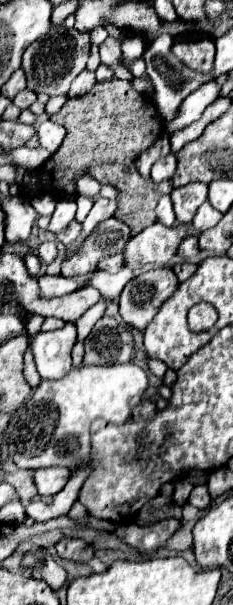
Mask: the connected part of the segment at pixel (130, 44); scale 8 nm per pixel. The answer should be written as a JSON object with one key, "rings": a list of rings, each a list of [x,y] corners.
{"rings":[[[129,34],[129,36],[125,36],[125,40],[121,44],[121,50],[123,50],[125,58],[133,62],[133,60],[137,60],[145,52],[145,46],[147,46],[145,36],[141,36],[141,34]]]}

